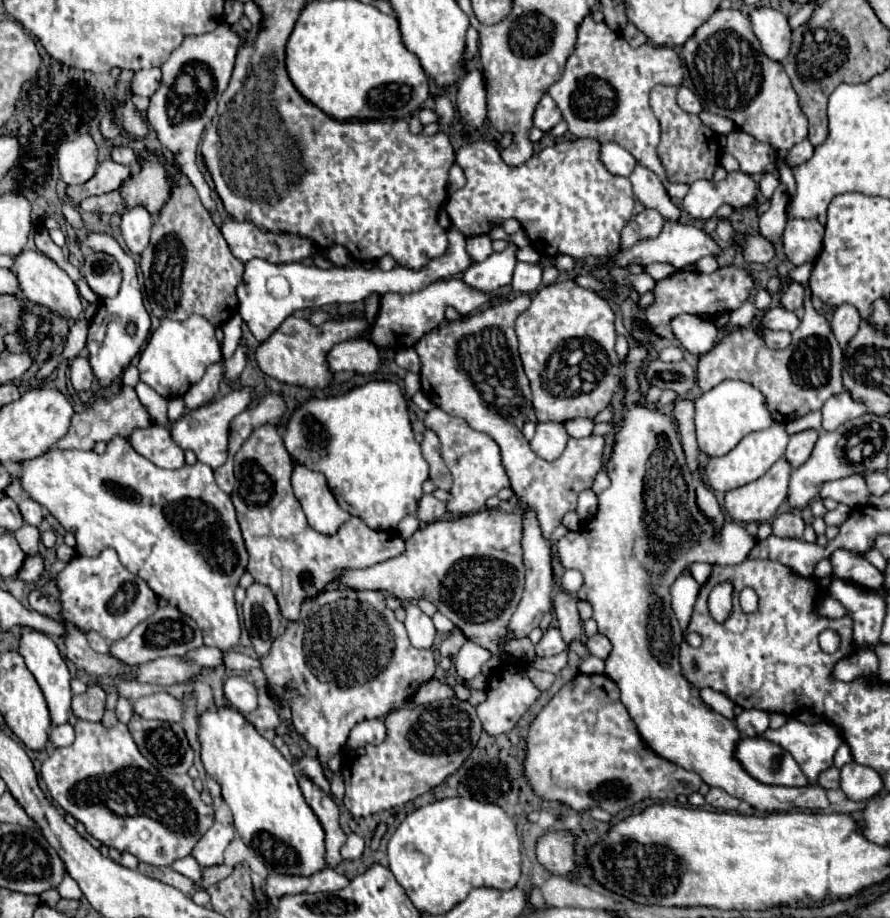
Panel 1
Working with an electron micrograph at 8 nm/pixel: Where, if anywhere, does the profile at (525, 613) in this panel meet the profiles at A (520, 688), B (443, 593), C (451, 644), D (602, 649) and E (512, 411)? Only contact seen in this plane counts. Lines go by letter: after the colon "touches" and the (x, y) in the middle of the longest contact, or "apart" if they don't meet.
A: apart
B: touches (524, 576)
C: apart
D: apart
E: touches (536, 517)

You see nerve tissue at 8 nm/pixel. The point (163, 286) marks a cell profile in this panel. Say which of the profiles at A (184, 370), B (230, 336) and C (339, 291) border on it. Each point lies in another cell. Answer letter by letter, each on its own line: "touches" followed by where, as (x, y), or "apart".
A: touches (189, 317)
B: touches (229, 319)
C: touches (238, 286)

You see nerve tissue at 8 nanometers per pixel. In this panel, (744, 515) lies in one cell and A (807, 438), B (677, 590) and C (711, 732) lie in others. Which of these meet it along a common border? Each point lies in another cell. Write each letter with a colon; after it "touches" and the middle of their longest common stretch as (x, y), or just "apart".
A: touches (788, 463)
B: apart
C: touches (735, 522)

